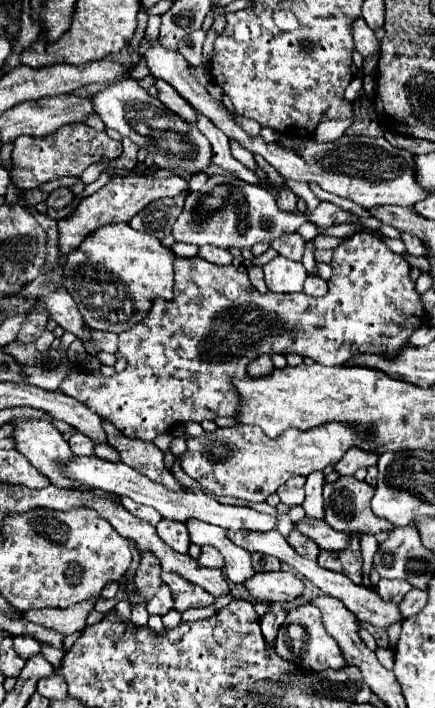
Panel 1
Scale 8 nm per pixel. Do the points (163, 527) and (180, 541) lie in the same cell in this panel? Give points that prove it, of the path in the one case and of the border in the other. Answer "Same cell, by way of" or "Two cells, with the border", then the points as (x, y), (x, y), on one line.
Same cell, by way of (168, 536), (179, 545)

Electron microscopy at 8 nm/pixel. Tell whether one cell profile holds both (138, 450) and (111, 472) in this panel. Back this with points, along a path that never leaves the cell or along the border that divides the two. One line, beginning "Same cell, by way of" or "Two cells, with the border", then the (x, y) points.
Two cells, with the border (121, 462), (129, 465), (138, 473), (148, 477), (148, 479), (163, 485), (166, 489), (171, 489), (176, 493), (185, 493), (188, 489)

